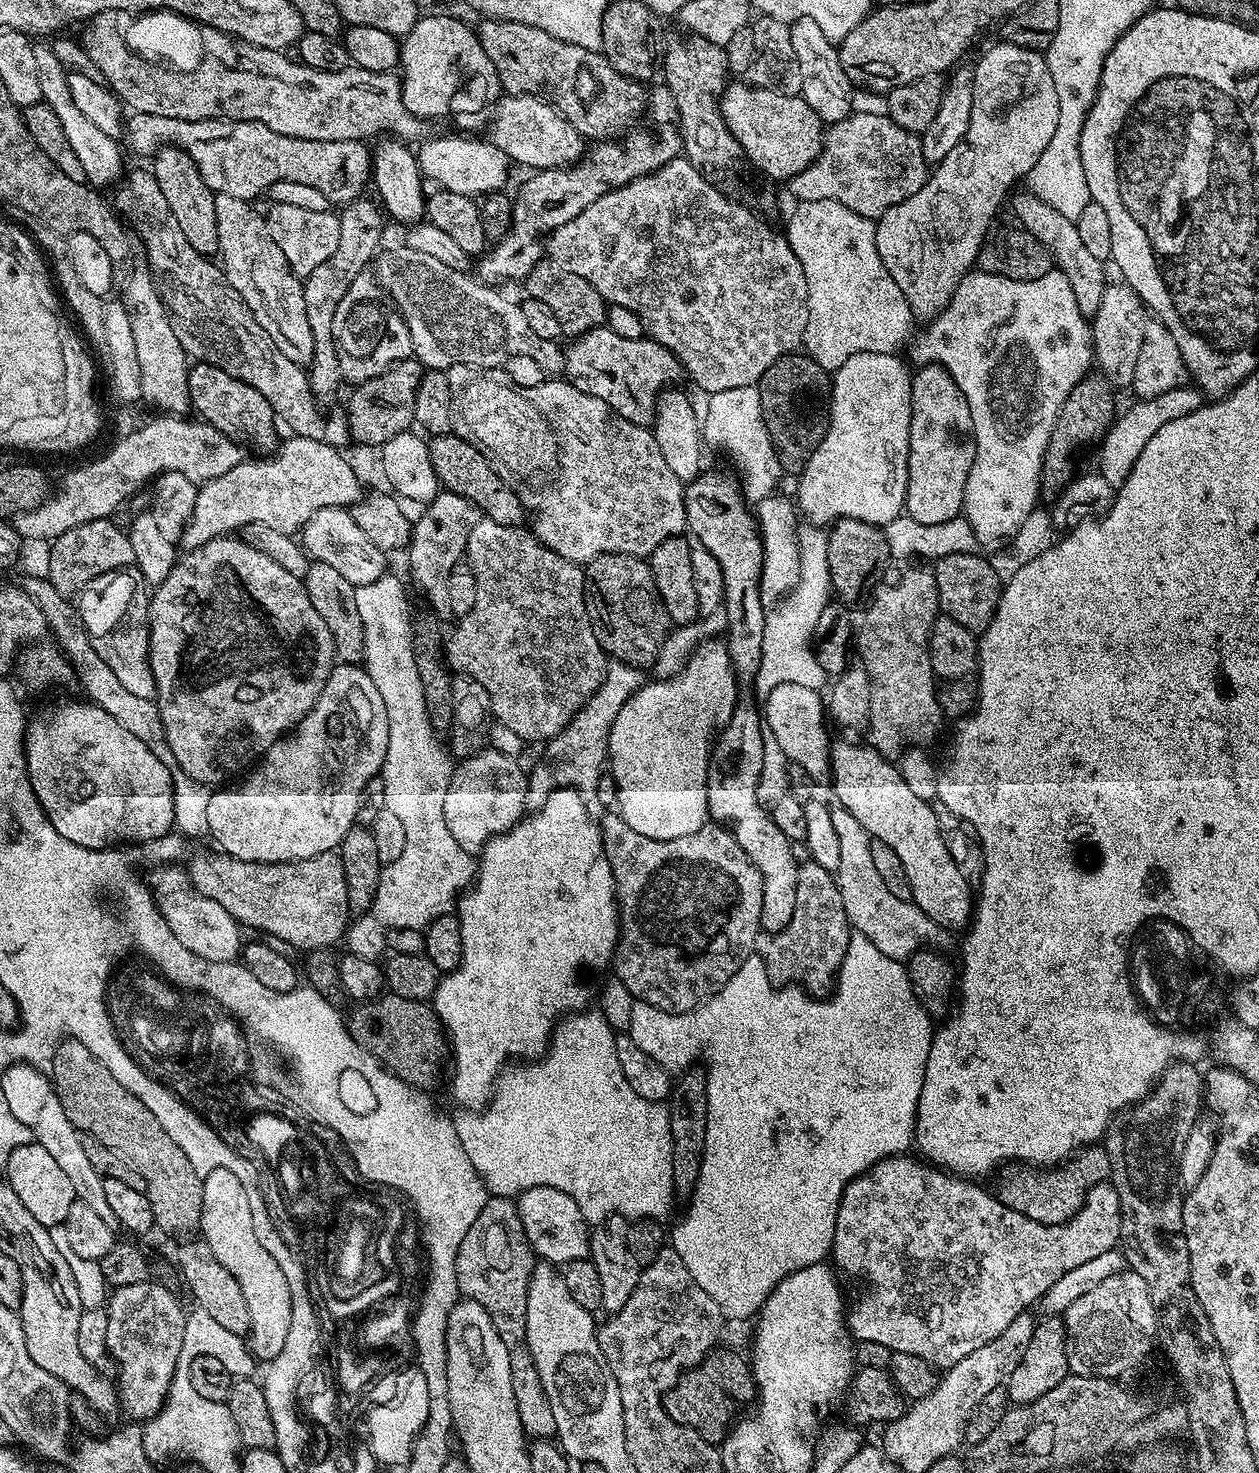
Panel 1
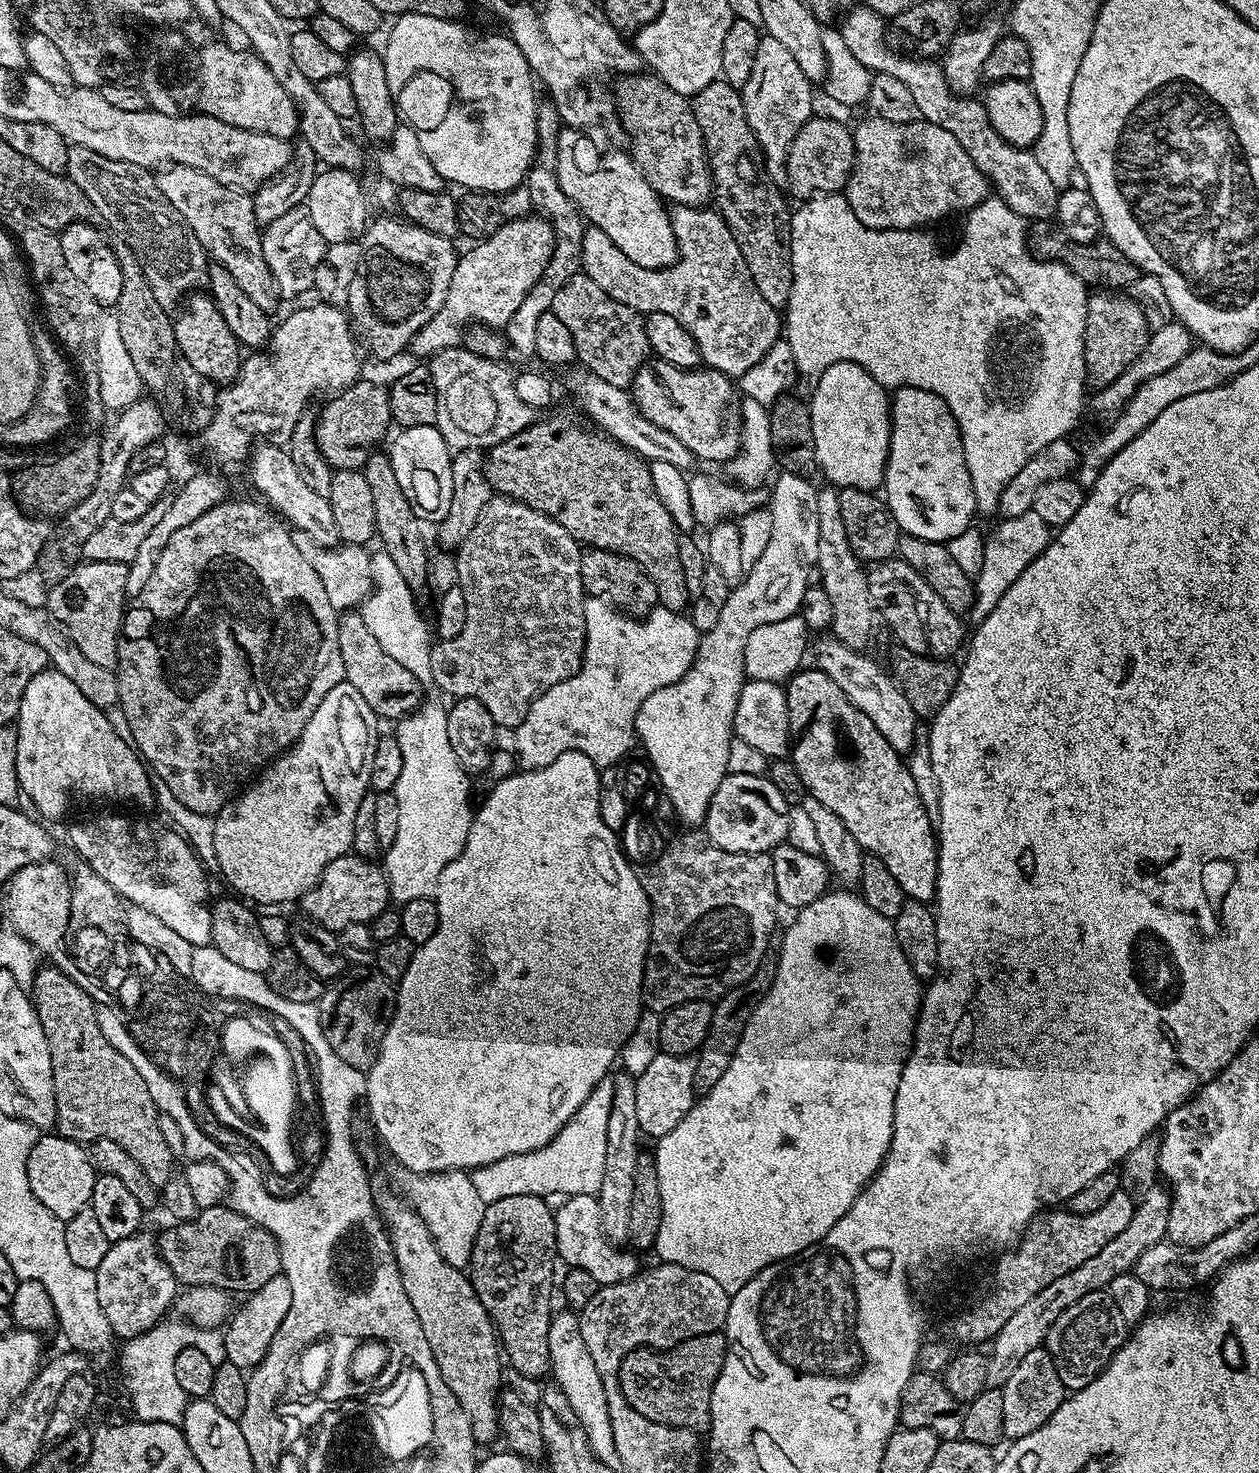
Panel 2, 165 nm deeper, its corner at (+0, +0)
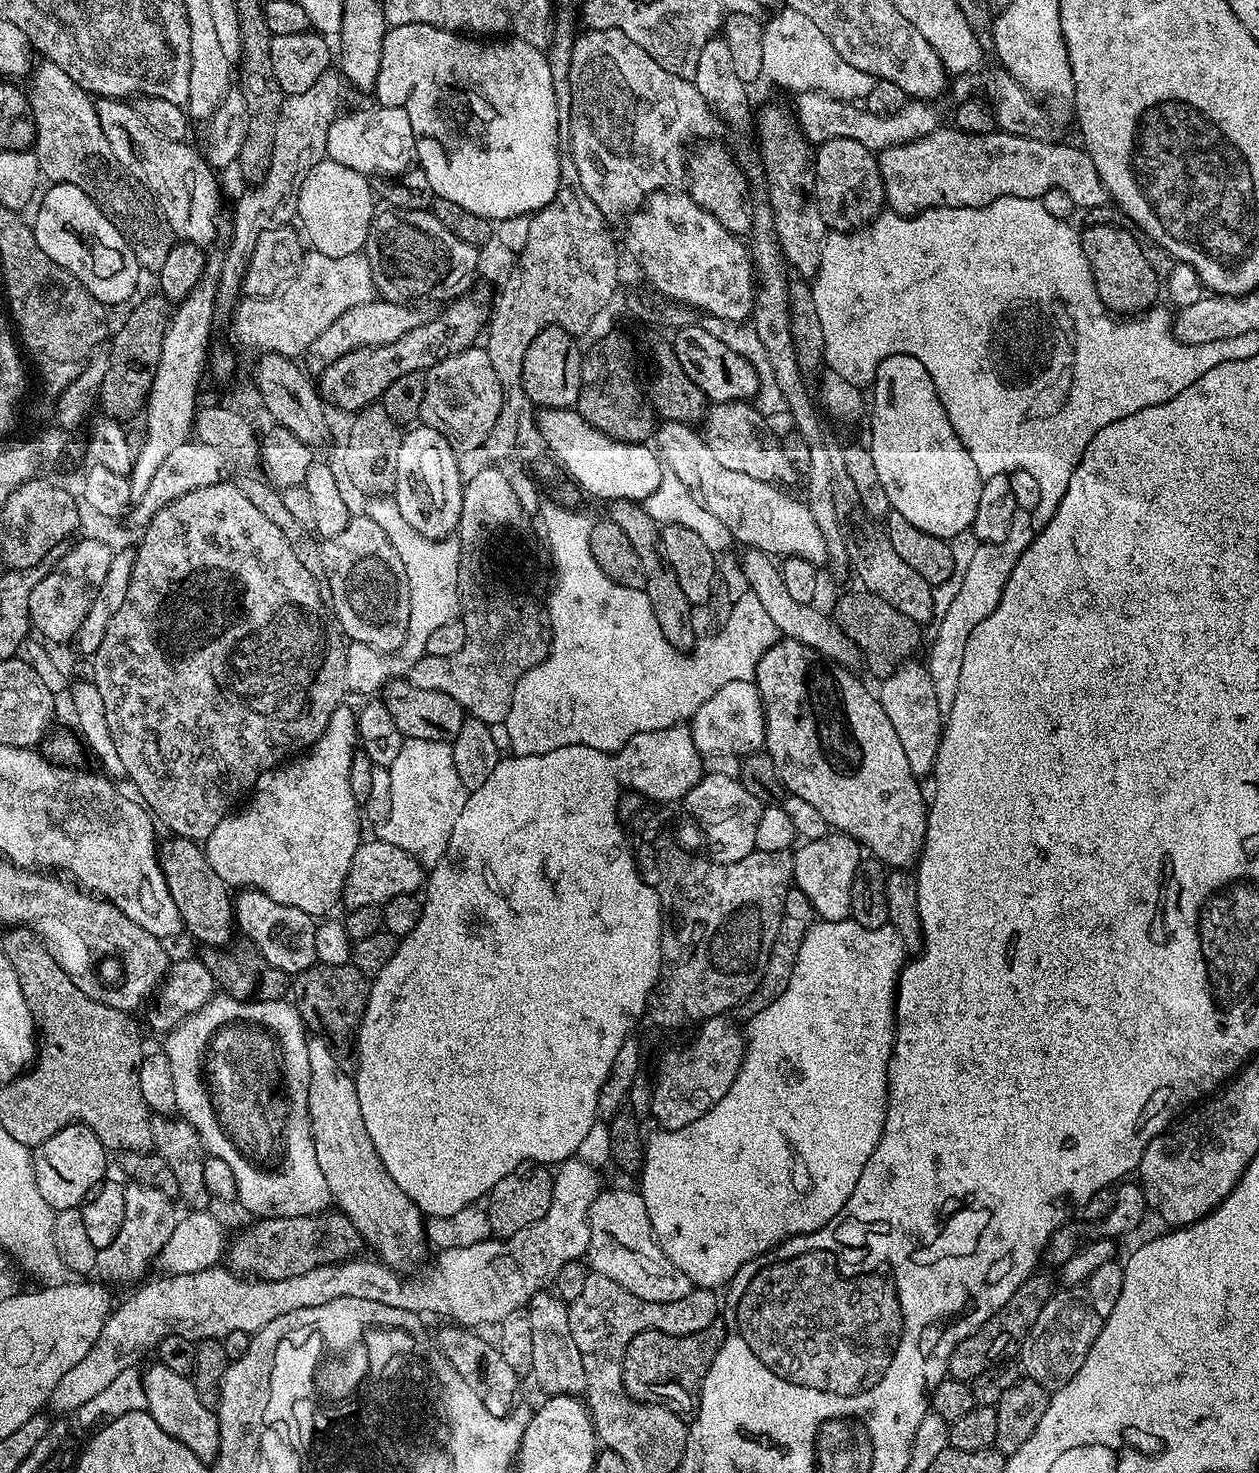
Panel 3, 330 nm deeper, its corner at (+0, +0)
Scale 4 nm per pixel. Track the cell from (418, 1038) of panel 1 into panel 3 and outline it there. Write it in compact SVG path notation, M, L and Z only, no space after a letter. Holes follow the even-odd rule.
M317 962L312 968L298 973L290 984L291 995L296 995L296 1009L300 1011L307 1031L327 1044L334 1054L334 1062L349 1074L356 1071L356 1034L360 1031L368 1005L369 987L369 977L361 974L350 962L342 966L326 966Z

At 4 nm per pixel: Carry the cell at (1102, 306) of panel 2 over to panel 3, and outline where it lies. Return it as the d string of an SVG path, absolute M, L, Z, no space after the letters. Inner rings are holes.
M1089 223L1088 229L1080 232L1082 250L1090 262L1090 270L1094 274L1096 289L1100 300L1113 314L1140 314L1157 303L1156 295L1161 295L1162 280L1156 276L1154 267L1151 266L1149 253L1131 236L1124 228L1115 228L1115 223L1098 224Z

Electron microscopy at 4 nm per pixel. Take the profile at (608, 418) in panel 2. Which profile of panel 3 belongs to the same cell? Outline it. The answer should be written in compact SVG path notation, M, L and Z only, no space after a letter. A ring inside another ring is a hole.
M663 421L654 433L654 444L667 469L678 474L692 497L710 510L714 518L722 521L731 539L736 539L747 549L762 550L773 558L797 556L817 566L829 563L826 539L803 499L795 500L784 493L787 491L783 487L737 474L735 470L722 466L722 462L714 458L710 446L706 446L703 435L691 424Z

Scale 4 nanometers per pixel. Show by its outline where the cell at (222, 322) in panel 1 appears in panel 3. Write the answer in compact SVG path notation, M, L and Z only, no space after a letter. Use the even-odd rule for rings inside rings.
M41 59L33 67L30 73L31 80L32 88L27 89L27 94L34 114L34 126L36 127L34 151L41 177L52 184L78 186L78 190L82 190L88 195L100 207L102 214L106 214L106 218L110 218L114 222L114 226L122 234L122 238L126 238L130 250L134 250L134 258L140 264L141 269L160 269L162 262L166 262L166 254L170 254L172 249L173 233L164 223L164 218L160 215L152 197L148 195L147 188L143 184L136 183L120 167L118 158L114 158L114 150L110 150L110 142L106 142L106 134L98 122L93 97L84 89L79 88L70 78L70 74L66 74L66 70L54 66L54 62L46 59Z

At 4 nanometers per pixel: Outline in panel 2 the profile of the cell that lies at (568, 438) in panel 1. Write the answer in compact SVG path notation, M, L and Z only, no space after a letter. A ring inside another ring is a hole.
M463 346L443 348L431 357L434 390L438 390L435 425L445 438L451 437L453 424L468 439L465 441L490 449L533 423L534 409L518 398L513 373L508 373L502 365L482 358Z

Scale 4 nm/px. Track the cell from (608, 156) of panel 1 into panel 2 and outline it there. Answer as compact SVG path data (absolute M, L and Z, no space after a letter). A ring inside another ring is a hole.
M529 214L504 222L492 237L473 243L471 247L456 261L454 278L450 278L450 290L442 310L438 310L412 339L410 352L414 355L431 358L443 348L457 347L465 326L477 324L493 330L503 329L510 318L514 318L514 310L522 306L538 278L542 278L554 254L554 230L547 218Z

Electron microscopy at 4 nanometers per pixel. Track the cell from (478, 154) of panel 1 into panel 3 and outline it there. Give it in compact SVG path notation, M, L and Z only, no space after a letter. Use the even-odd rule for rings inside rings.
M375 107L360 108L345 116L344 113L337 115L326 138L327 159L342 163L354 171L395 178L407 168L413 167L416 155L414 130L404 108Z

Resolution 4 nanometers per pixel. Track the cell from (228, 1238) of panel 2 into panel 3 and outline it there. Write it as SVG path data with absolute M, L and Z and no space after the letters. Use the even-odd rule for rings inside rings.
M325 1210L314 1216L269 1215L261 1224L238 1233L233 1240L231 1237L226 1248L226 1264L231 1271L249 1278L285 1280L298 1278L318 1266L351 1260L365 1244L354 1222L339 1210Z

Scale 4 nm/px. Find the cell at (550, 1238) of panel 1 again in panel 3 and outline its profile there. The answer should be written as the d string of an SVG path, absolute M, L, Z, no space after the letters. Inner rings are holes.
M628 1188L601 1190L598 1198L594 1198L594 1206L590 1206L588 1221L590 1246L586 1260L591 1271L618 1282L618 1286L646 1302L678 1302L678 1298L686 1298L686 1294L692 1292L694 1285L690 1278L686 1278L658 1246L646 1202L639 1191L632 1189L631 1192Z

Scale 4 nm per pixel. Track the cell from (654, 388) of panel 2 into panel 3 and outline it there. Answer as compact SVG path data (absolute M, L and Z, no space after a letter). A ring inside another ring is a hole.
M731 400L730 402L722 402L721 404L713 403L711 407L705 411L704 419L702 421L702 435L706 442L706 446L710 446L710 451L714 454L714 458L718 458L718 462L722 462L722 466L727 466L729 470L735 470L737 474L746 474L749 478L758 478L767 484L776 484L779 482L781 485L789 486L788 484L792 484L798 479L797 470L794 466L790 466L790 458L786 458L786 450L782 450L782 446L780 445L780 436L777 435L777 433L772 433L772 428L768 424L770 423L763 413L751 403L743 400Z

